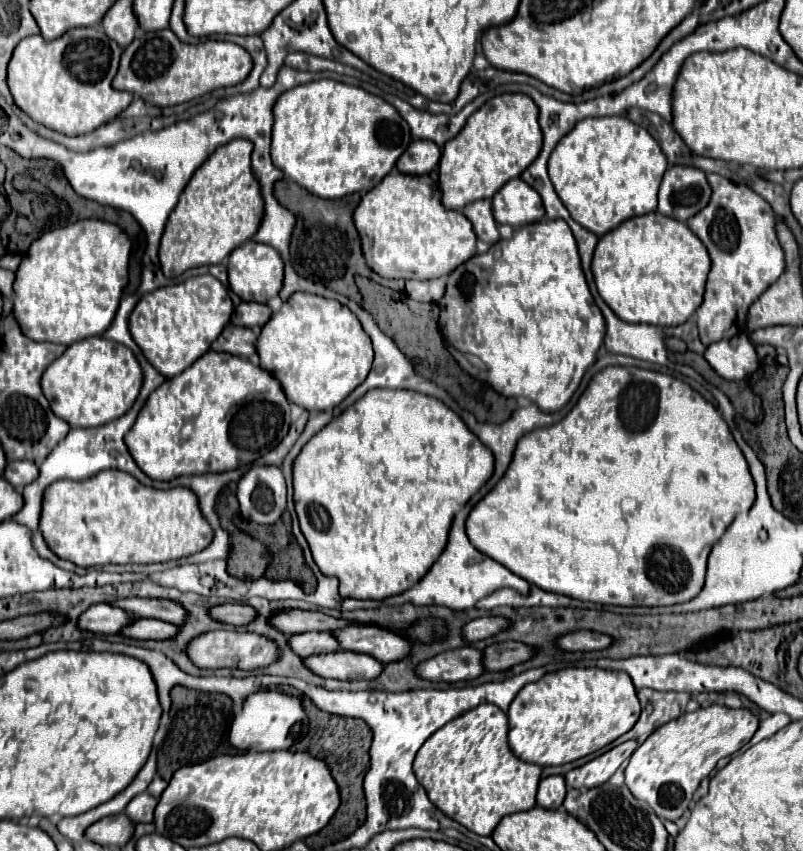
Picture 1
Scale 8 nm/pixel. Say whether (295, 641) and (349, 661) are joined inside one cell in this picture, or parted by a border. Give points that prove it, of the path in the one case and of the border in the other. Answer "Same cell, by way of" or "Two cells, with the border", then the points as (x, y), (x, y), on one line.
Two cells, with the border (303, 659), (309, 658), (311, 655), (318, 655), (331, 651), (340, 651), (341, 649)

